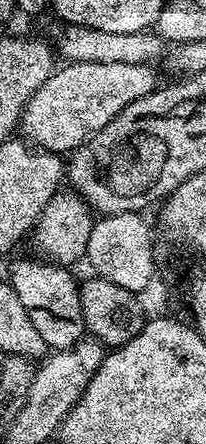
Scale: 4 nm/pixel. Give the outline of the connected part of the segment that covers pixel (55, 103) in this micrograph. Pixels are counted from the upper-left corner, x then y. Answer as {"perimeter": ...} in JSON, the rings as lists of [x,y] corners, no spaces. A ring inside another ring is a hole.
{"perimeter":[[[65,62],[57,66],[38,93],[30,97],[20,114],[19,130],[24,130],[23,138],[37,148],[53,153],[71,153],[91,135],[106,129],[106,125],[110,125],[126,105],[157,90],[156,69],[147,63]]]}

